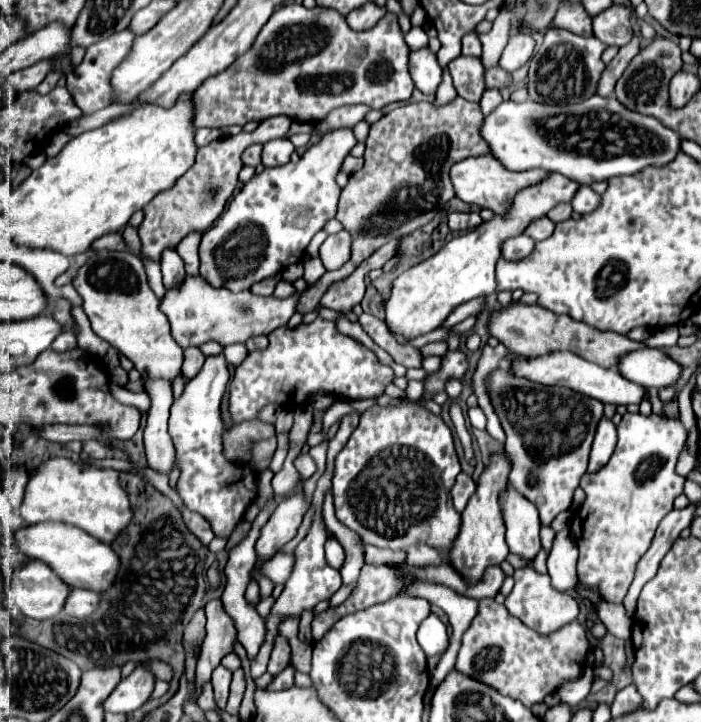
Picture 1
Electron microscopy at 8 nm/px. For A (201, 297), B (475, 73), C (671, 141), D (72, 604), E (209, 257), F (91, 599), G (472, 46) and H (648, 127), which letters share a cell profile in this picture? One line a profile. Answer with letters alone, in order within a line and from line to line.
A
B
C H
D F
E
G

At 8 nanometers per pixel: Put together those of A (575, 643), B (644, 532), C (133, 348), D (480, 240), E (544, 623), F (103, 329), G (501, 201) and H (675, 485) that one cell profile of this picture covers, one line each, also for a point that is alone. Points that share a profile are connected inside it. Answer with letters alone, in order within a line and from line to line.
A
B H
C F
D
E
G

